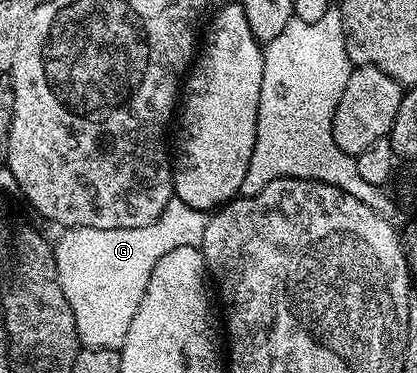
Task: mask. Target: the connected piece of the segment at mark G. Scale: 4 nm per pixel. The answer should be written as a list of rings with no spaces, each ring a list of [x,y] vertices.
[[[170,202],[162,209],[160,216],[150,225],[142,225],[138,229],[90,229],[89,227],[69,227],[63,232],[60,240],[55,240],[56,269],[58,285],[62,293],[66,293],[66,301],[70,301],[70,309],[74,313],[76,332],[84,347],[94,349],[110,349],[119,351],[126,341],[126,333],[130,329],[130,321],[134,321],[134,313],[138,309],[141,297],[146,293],[146,285],[150,281],[150,273],[154,265],[170,249],[179,247],[195,247],[199,244],[208,224],[208,215],[203,211],[187,207],[182,202]]]

